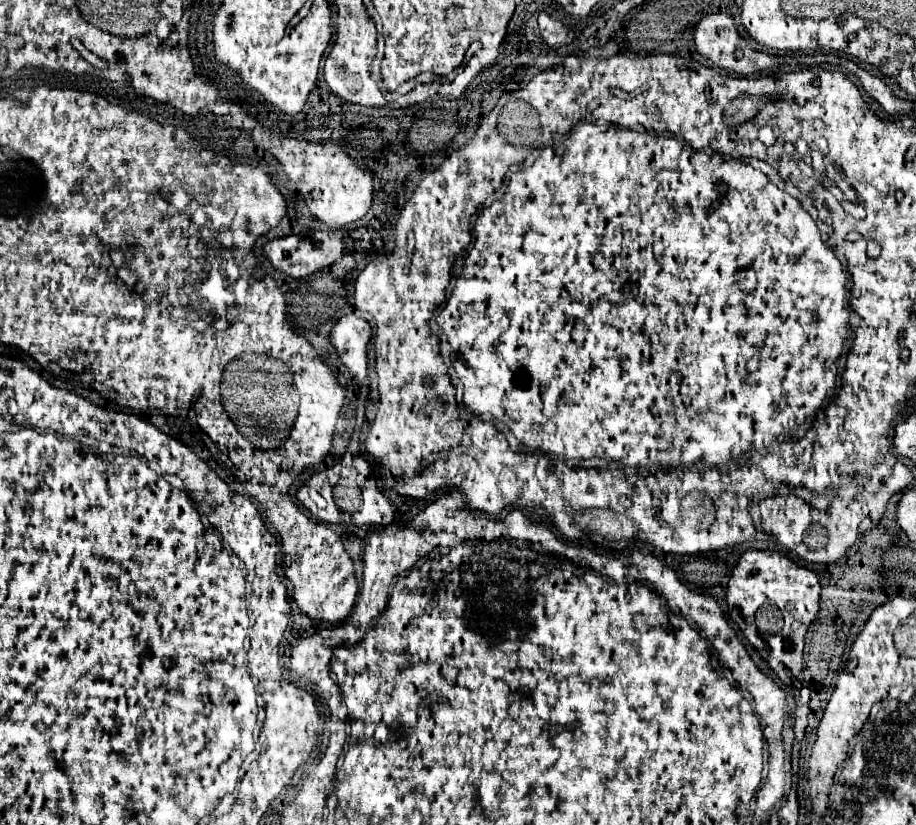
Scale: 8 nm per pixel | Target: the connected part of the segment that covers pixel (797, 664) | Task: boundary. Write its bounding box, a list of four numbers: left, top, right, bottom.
[727,550,821,686]

